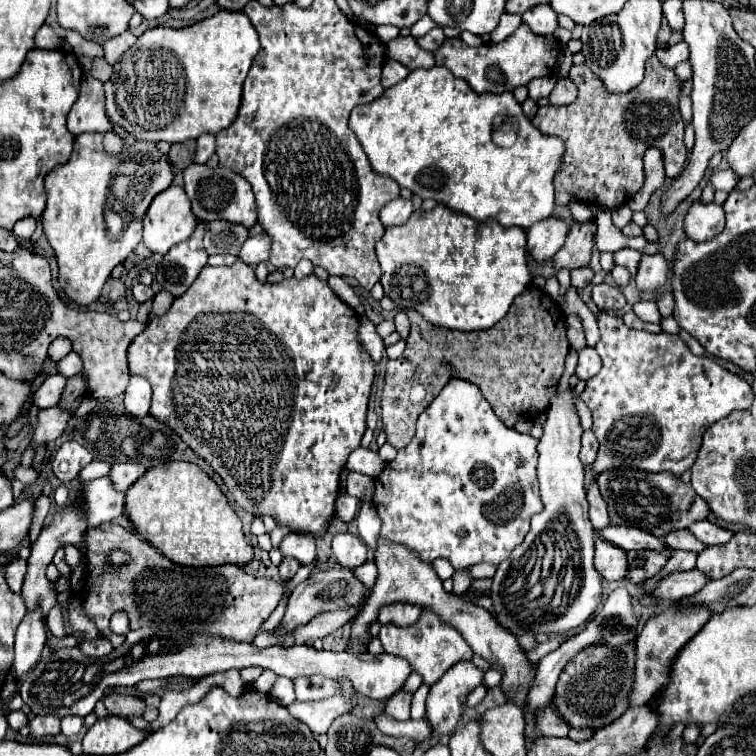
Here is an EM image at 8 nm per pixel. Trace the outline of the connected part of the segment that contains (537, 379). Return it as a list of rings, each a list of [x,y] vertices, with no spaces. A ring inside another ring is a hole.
[[[527,287],[521,295],[515,297],[509,313],[495,323],[495,327],[489,327],[487,331],[447,331],[445,327],[435,327],[427,323],[417,311],[407,309],[405,311],[411,321],[411,333],[407,337],[407,347],[399,359],[387,361],[387,373],[385,373],[385,387],[383,387],[383,399],[381,399],[381,419],[383,419],[383,431],[387,433],[387,443],[391,443],[395,449],[405,447],[413,435],[415,435],[415,423],[417,417],[433,403],[433,399],[439,395],[439,391],[449,383],[451,377],[465,379],[479,387],[481,395],[487,399],[495,415],[507,425],[513,427],[519,421],[535,421],[539,413],[547,409],[549,401],[549,385],[555,377],[561,377],[565,367],[565,355],[569,353],[569,341],[565,335],[565,315],[557,301],[553,301],[543,289],[539,287]]]

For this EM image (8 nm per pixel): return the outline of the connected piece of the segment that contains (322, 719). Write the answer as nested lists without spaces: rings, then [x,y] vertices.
[[[333,695],[329,699],[309,701],[309,703],[295,701],[287,709],[291,715],[295,715],[299,721],[303,721],[315,735],[319,735],[319,733],[327,733],[333,719],[351,711],[355,705],[357,705],[355,695],[351,695],[351,697]]]

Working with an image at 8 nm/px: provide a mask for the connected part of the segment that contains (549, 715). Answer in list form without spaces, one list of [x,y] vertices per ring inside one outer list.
[[[553,705],[535,715],[535,721],[545,737],[565,737],[569,733],[569,725],[555,713]]]

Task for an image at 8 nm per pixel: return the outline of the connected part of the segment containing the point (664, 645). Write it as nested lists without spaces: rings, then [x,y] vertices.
[[[677,605],[677,607],[667,607],[667,611],[661,611],[659,615],[647,621],[647,625],[637,637],[637,665],[635,665],[635,687],[631,693],[631,707],[645,705],[669,681],[669,671],[675,657],[689,643],[689,639],[693,639],[695,633],[703,629],[709,617],[711,615],[707,609],[683,611],[683,607]]]

